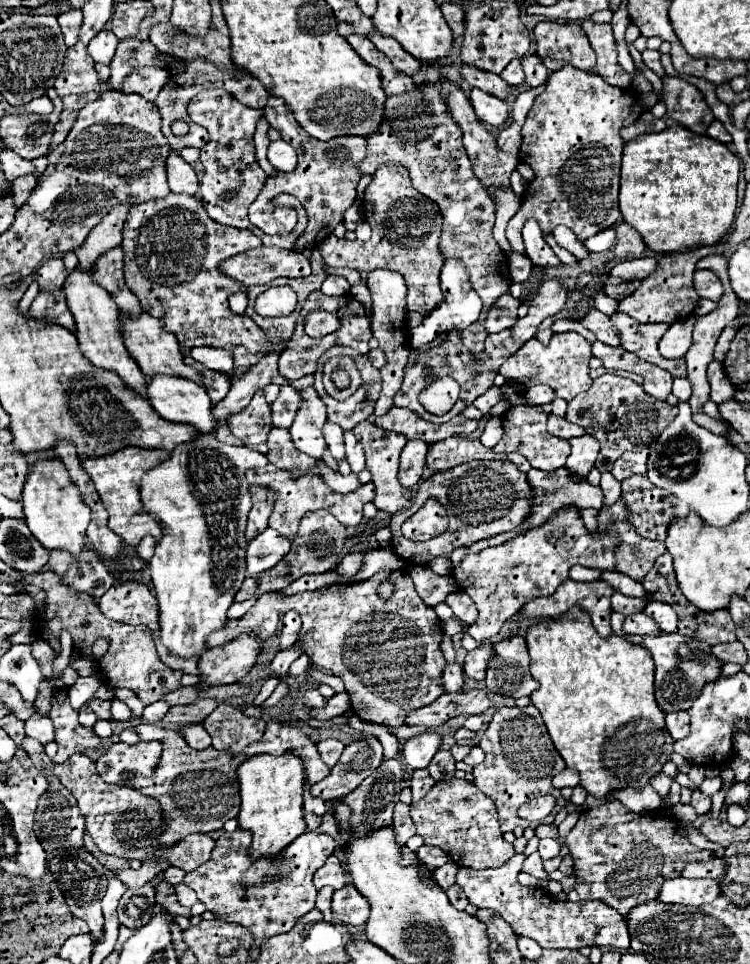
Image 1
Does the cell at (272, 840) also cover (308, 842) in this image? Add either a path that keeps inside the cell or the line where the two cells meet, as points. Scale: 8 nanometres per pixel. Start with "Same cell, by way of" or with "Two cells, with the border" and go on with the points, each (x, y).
Two cells, with the border (253, 860), (277, 858), (277, 855), (284, 852), (293, 841), (297, 840), (297, 837), (300, 837), (308, 830)

